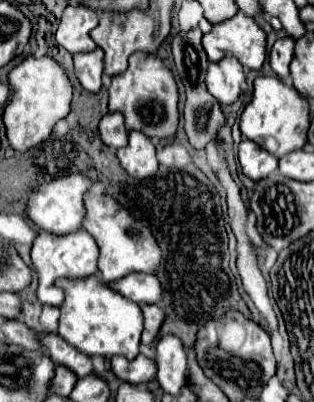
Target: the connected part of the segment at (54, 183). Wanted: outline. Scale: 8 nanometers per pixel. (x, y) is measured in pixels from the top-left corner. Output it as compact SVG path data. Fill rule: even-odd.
M69 174L63 178L55 178L47 184L41 184L35 188L29 196L29 206L27 206L27 216L43 230L43 232L53 232L53 234L69 234L81 228L81 222L85 218L85 194L91 190L93 182L81 174Z

